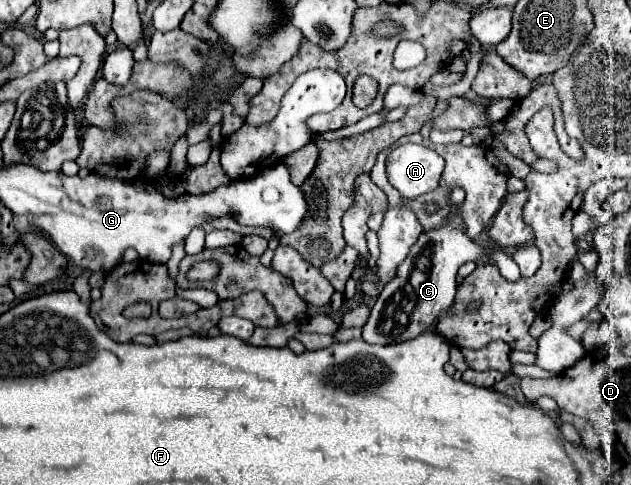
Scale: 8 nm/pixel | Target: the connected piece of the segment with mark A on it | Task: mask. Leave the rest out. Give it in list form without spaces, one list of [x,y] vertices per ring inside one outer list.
[[[400,145],[392,149],[386,159],[388,181],[406,201],[434,191],[440,183],[442,171],[444,159],[424,145]]]

